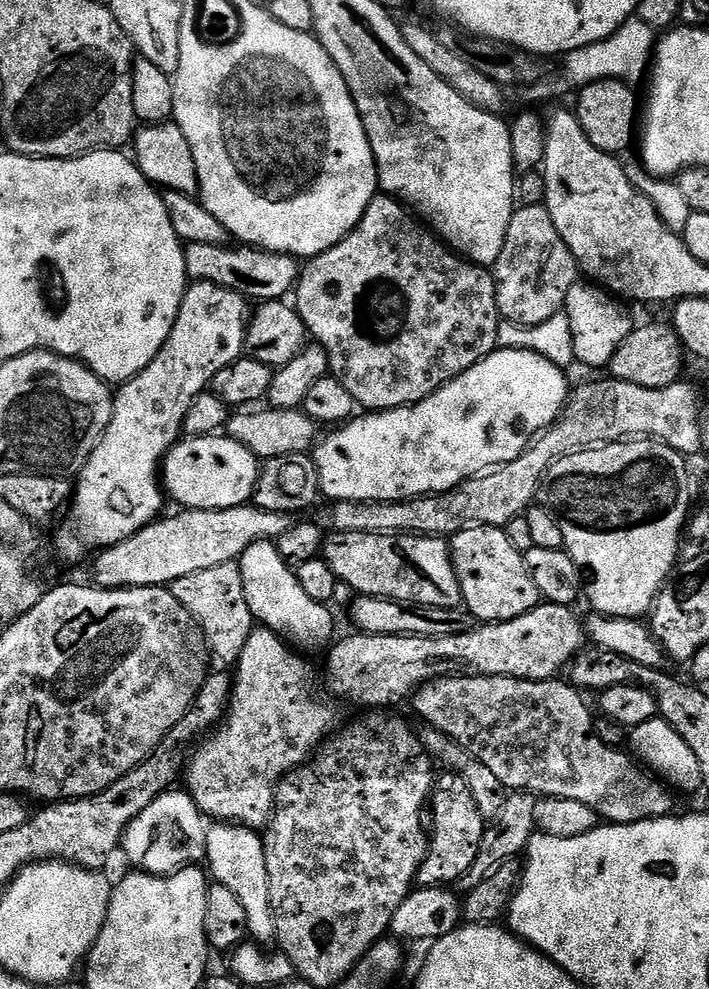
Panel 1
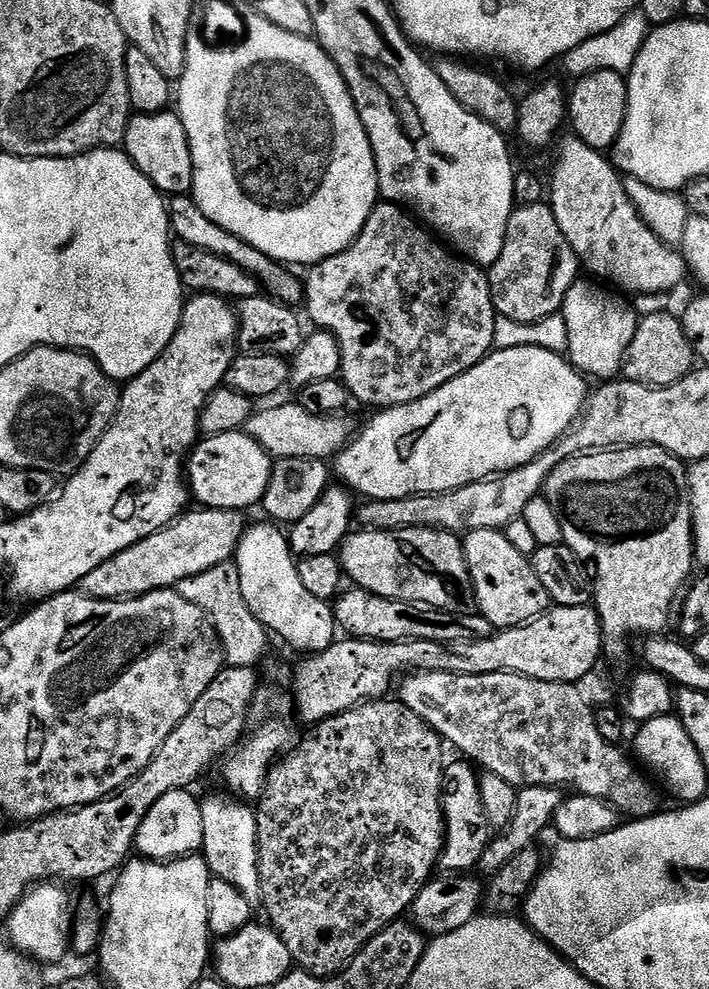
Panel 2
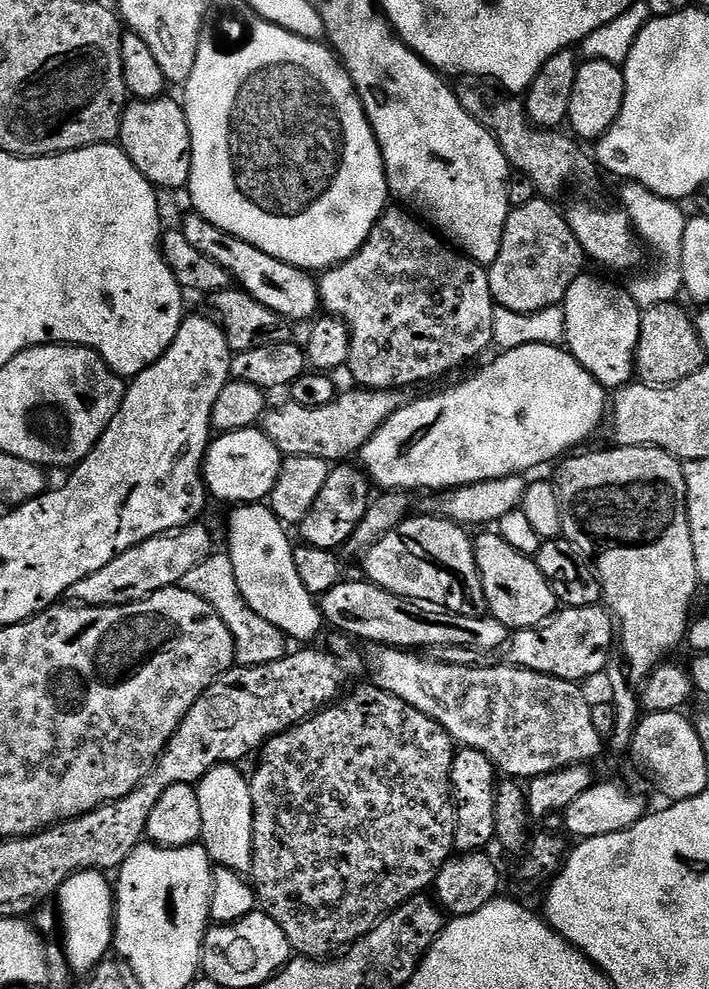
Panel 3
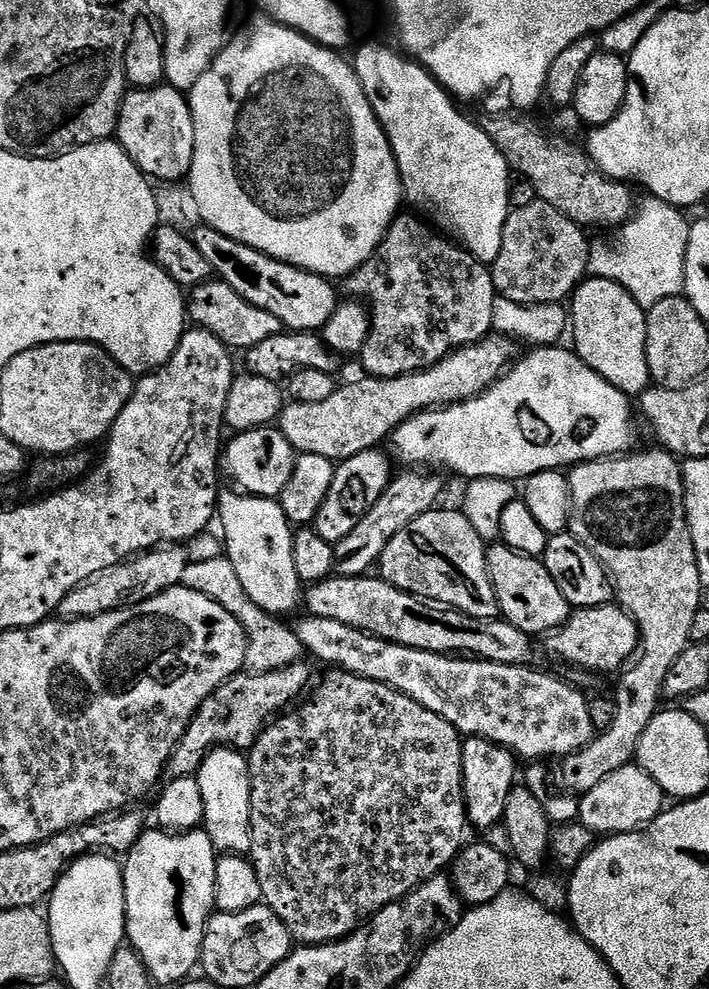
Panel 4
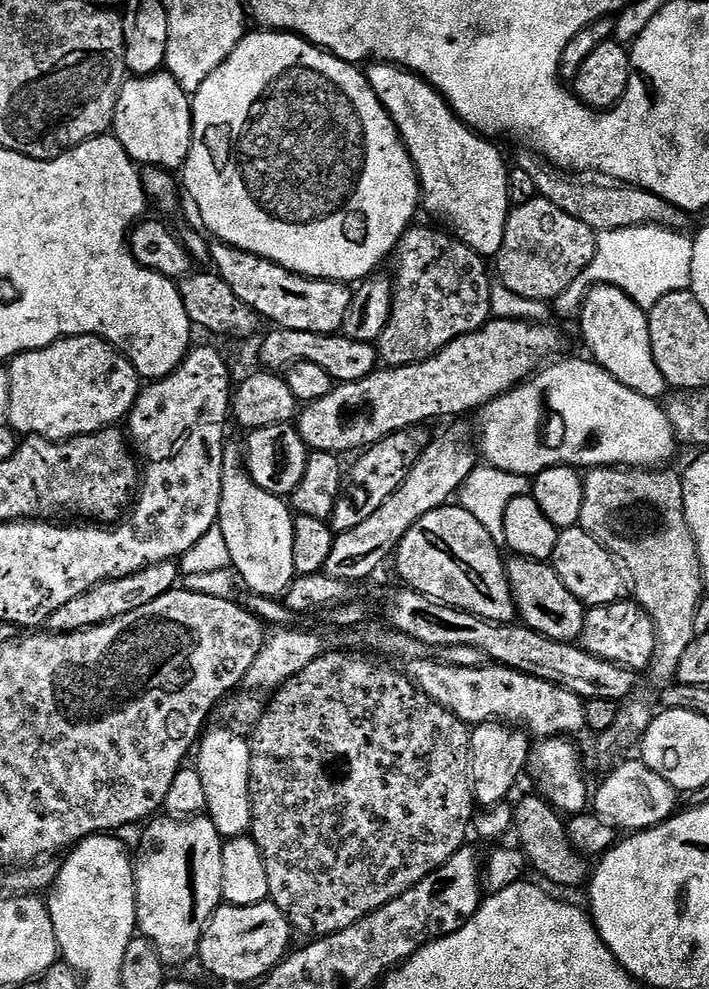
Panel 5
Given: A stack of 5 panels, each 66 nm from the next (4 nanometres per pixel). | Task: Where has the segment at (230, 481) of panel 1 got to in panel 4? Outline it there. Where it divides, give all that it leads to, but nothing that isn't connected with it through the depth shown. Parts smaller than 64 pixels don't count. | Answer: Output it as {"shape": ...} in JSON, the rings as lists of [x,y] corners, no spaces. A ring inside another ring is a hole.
{"shape":[[[279,427],[255,428],[231,437],[233,440],[223,445],[222,472],[233,480],[239,491],[250,496],[279,497],[280,491],[290,482],[290,474],[296,465],[297,451],[286,442]]]}

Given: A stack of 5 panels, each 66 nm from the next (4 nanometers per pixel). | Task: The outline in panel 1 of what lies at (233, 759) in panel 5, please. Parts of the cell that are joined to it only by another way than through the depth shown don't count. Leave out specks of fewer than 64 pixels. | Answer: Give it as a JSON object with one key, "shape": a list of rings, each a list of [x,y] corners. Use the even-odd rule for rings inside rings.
{"shape":[[[213,823],[206,838],[206,868],[211,879],[232,891],[244,907],[248,936],[261,946],[271,945],[276,939],[276,923],[274,910],[270,906],[270,878],[266,874],[266,854],[261,833],[242,824]]]}

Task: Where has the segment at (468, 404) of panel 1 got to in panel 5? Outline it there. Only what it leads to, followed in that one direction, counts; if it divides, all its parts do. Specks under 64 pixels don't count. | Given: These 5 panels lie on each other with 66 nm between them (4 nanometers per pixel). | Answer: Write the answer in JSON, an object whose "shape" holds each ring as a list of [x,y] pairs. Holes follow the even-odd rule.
{"shape":[[[591,359],[584,360],[564,360],[549,363],[547,366],[541,367],[539,371],[528,377],[522,384],[517,384],[510,391],[505,392],[503,396],[492,400],[489,404],[484,405],[480,416],[480,452],[485,456],[487,463],[493,468],[509,472],[510,474],[518,474],[534,478],[542,470],[547,468],[559,468],[561,466],[575,466],[580,470],[591,470],[594,468],[607,468],[609,466],[623,466],[628,470],[652,470],[657,466],[664,466],[668,459],[675,454],[678,449],[678,441],[674,430],[668,421],[667,411],[657,401],[646,398],[642,394],[638,394],[634,390],[630,390],[630,386],[622,386],[622,382],[618,382],[613,378],[605,368],[601,368],[599,364]]]}

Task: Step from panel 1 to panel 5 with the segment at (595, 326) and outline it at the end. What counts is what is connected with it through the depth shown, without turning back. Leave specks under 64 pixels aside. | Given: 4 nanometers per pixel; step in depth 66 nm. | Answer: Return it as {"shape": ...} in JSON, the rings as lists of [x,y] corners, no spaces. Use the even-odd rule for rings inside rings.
{"shape":[[[598,284],[589,288],[583,304],[580,306],[578,321],[580,332],[584,335],[584,344],[588,347],[587,355],[622,386],[630,386],[638,394],[659,401],[664,391],[669,391],[666,378],[654,362],[650,346],[648,312],[639,308],[622,290],[609,284]]]}

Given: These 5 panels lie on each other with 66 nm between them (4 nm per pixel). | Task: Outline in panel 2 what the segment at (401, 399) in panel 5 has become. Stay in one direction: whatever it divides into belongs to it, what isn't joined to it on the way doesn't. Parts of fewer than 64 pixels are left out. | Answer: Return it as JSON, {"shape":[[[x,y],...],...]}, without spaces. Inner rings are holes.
{"shape":[[[298,402],[292,404],[276,404],[273,408],[253,411],[252,417],[243,426],[258,446],[268,451],[269,456],[276,460],[286,458],[310,458],[311,460],[327,461],[335,457],[353,439],[352,420],[348,414],[338,416],[323,416],[310,414]]]}

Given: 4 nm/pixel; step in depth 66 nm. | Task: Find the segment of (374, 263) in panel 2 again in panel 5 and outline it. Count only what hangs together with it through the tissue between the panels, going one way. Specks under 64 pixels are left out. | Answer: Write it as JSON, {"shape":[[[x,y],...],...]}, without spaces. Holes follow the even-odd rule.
{"shape":[[[409,227],[394,249],[394,261],[396,260],[400,269],[397,270],[396,276],[394,275],[390,316],[378,341],[379,359],[390,368],[410,366],[430,358],[438,350],[454,342],[454,338],[487,324],[492,316],[490,294],[494,280],[490,275],[489,265],[488,268],[484,265],[487,264],[485,257],[467,248],[462,241],[447,231],[437,230],[435,227],[416,227]]]}

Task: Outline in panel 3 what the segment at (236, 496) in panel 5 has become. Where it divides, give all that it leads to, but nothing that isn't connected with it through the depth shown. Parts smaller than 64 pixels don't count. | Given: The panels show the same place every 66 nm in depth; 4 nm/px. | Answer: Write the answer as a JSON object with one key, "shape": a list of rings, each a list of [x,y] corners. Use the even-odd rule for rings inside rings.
{"shape":[[[267,503],[241,504],[231,509],[232,517],[228,520],[228,547],[226,553],[234,564],[235,577],[238,580],[238,587],[242,592],[242,598],[249,604],[249,607],[266,622],[276,626],[285,637],[293,636],[300,642],[312,642],[320,632],[320,627],[325,627],[326,621],[320,614],[320,605],[302,586],[302,578],[298,578],[298,570],[294,570],[294,558],[292,550],[293,541],[288,541],[289,529],[280,523],[280,519],[272,513]]]}

